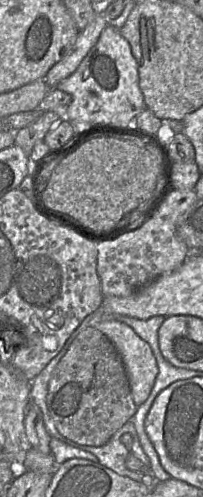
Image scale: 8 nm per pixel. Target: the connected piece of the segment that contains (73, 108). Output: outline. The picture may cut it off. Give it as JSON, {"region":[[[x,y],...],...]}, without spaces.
{"region":[[[111,24],[103,29],[76,70],[55,88],[71,95],[65,118],[71,122],[74,130],[79,125],[89,123],[127,126],[146,108],[139,87],[138,65],[130,44]]]}

